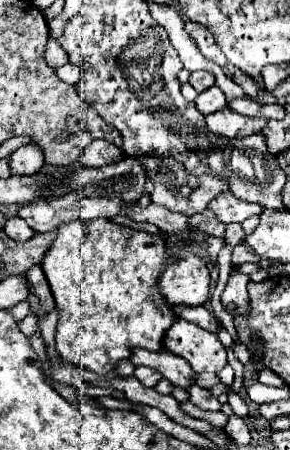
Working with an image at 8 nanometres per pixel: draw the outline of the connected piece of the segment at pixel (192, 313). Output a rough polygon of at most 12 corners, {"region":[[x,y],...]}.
{"region":[[174,305],[176,317],[212,331],[220,331],[206,307]]}

